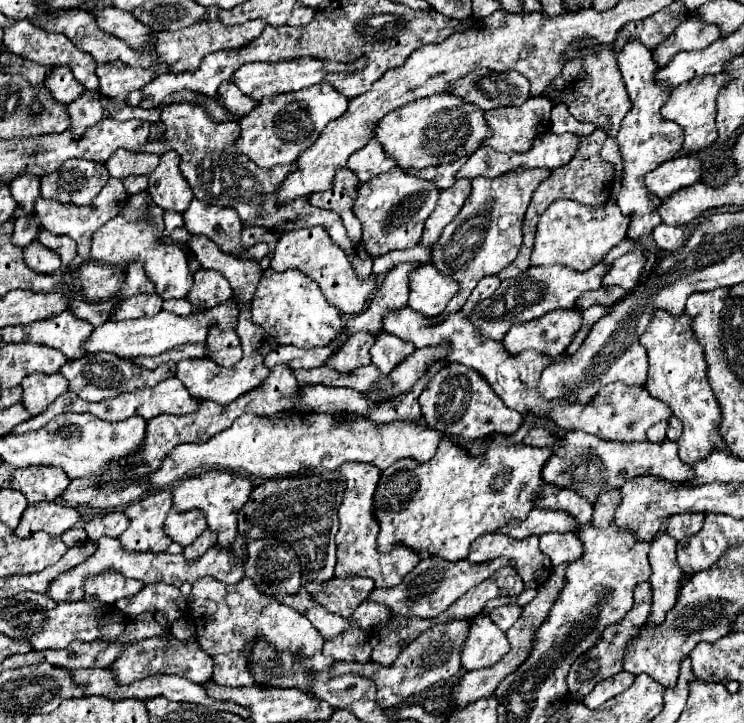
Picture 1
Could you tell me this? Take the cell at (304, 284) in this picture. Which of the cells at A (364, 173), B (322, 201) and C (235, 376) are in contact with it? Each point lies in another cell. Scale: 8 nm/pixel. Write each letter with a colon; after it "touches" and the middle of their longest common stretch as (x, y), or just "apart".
A: apart
B: apart
C: touches (262, 327)

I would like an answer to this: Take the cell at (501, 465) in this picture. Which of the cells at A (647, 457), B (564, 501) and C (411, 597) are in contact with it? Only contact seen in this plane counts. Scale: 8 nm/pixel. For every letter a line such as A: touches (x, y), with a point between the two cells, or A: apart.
A: touches (544, 463)
B: touches (535, 494)
C: touches (444, 559)

